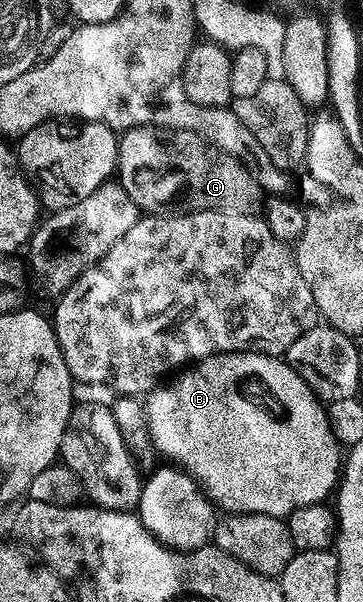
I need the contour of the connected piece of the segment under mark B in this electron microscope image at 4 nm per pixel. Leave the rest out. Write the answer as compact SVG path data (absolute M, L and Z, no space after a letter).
M217 353L214 357L197 360L191 367L177 372L172 379L173 381L169 385L157 384L156 388L147 394L144 401L144 415L148 420L152 448L161 458L165 457L168 460L165 462L179 467L189 477L192 477L217 510L223 511L225 514L257 513L258 515L287 519L298 507L318 505L327 502L333 496L342 472L342 447L336 442L330 431L327 408L316 396L316 392L290 368L287 360L270 357L267 353Z

